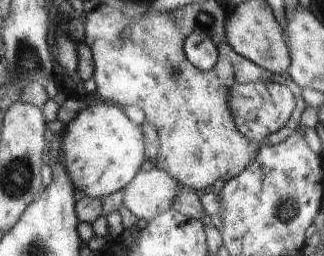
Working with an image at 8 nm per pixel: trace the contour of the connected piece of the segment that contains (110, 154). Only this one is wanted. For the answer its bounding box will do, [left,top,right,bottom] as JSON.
[59,100,144,198]

